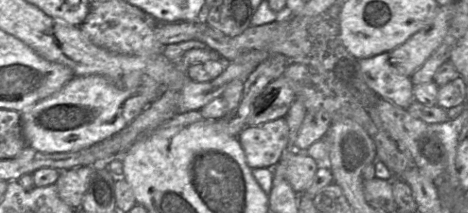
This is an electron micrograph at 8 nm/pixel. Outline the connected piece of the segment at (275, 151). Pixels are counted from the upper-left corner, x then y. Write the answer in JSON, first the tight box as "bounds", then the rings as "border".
{"bounds":[238,117,289,169],"border":[[[285,117],[258,125],[247,125],[238,135],[250,168],[273,169],[289,144],[289,127]]]}

